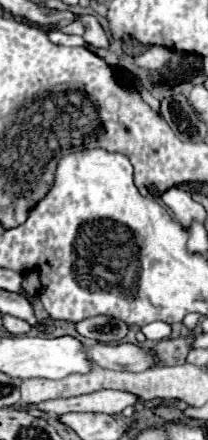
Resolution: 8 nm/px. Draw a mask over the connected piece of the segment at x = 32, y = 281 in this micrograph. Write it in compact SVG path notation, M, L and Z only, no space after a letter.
M27 271L27 273L23 273L23 289L25 289L25 293L31 295L31 297L39 295L41 283L39 283L39 273L37 273L37 271Z

